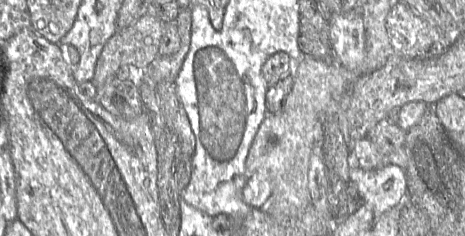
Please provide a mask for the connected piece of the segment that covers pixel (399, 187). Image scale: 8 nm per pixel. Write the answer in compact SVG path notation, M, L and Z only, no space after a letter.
M393 164L374 170L350 167L348 183L355 184L362 203L379 212L399 206L406 196L405 171Z

